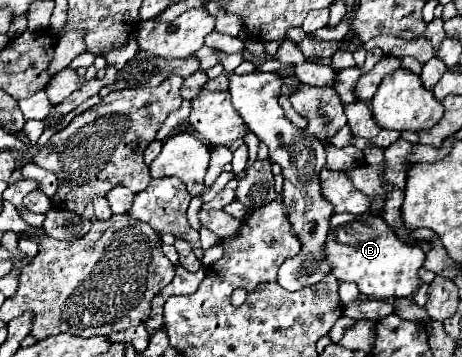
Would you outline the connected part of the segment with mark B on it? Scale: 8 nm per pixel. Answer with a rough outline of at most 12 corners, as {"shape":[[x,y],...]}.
{"shape":[[334,214],[332,274],[368,298],[412,296],[426,254],[382,216]]}

